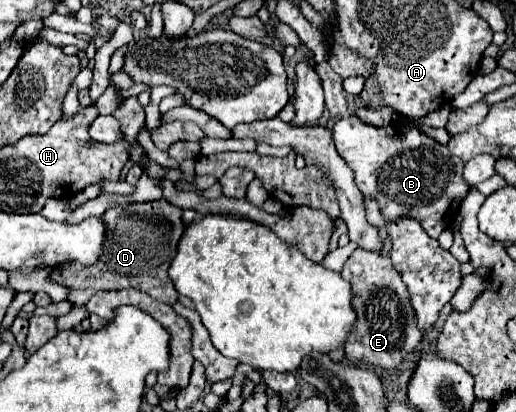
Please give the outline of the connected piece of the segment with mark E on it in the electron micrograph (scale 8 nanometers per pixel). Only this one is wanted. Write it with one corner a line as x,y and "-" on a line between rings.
357,248
345,262
341,276
351,284
353,304
357,308
357,324
353,326
351,340
345,344
345,356
353,364
377,366
383,370
395,370
403,364
407,352
411,352
419,340
421,330
415,328
415,316
409,308
409,292
391,266
387,256

